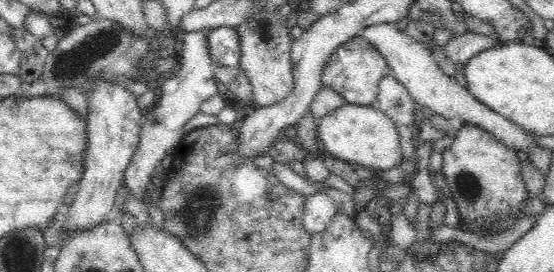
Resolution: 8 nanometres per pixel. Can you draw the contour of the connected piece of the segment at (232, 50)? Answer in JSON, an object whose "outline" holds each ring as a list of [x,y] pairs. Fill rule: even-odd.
{"outline":[[[215,27],[209,28],[207,33],[209,39],[209,52],[211,52],[211,60],[215,67],[227,66],[238,67],[241,52],[241,42],[239,42],[239,34],[235,28]]]}

